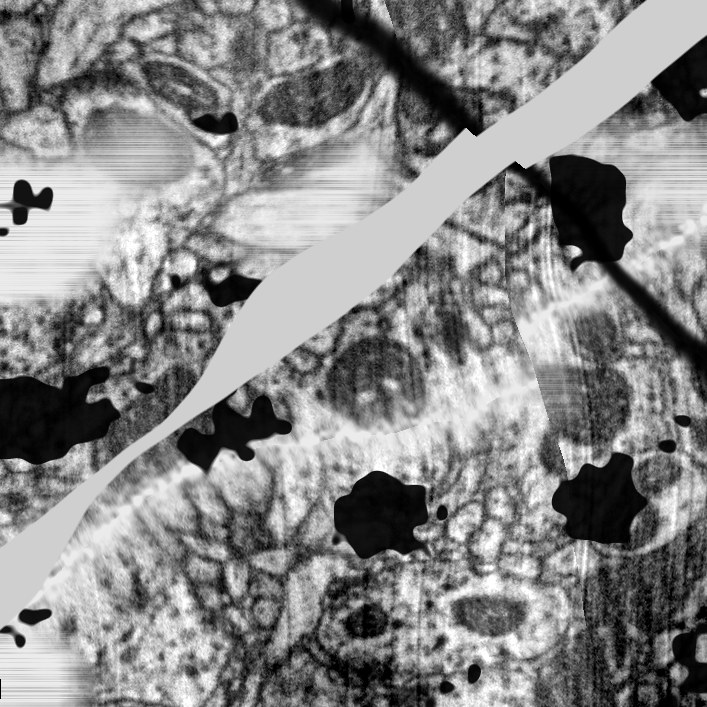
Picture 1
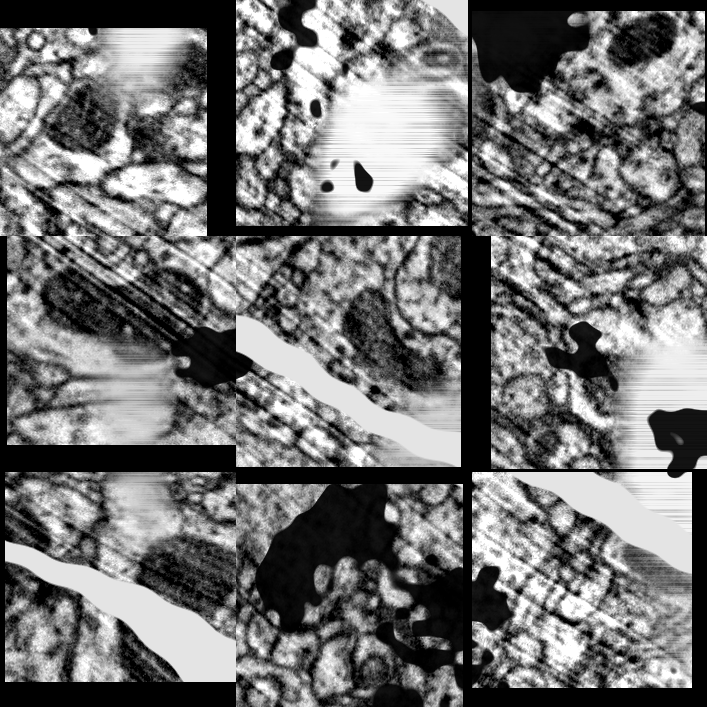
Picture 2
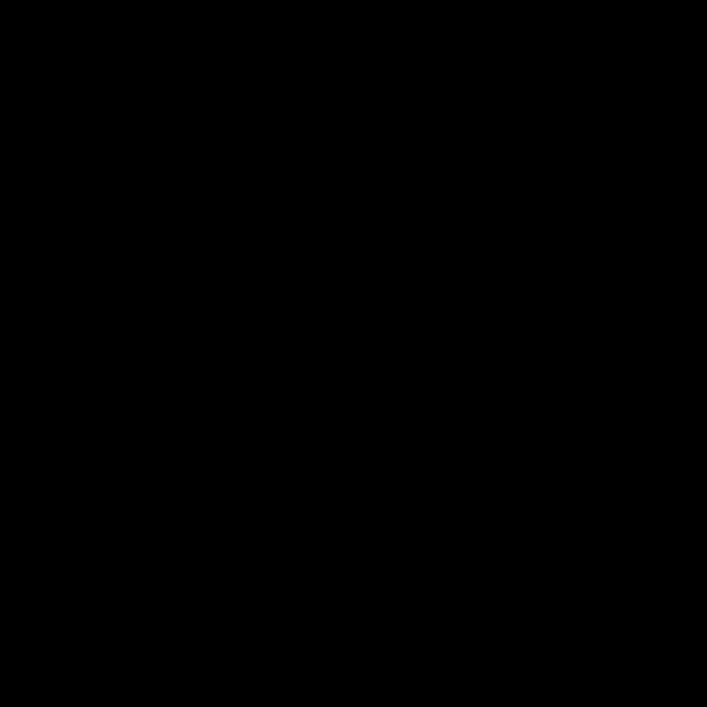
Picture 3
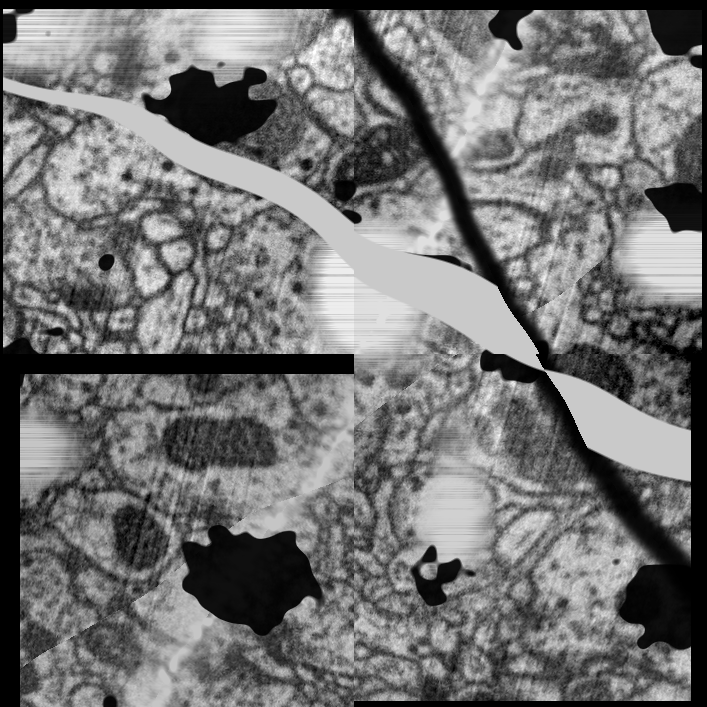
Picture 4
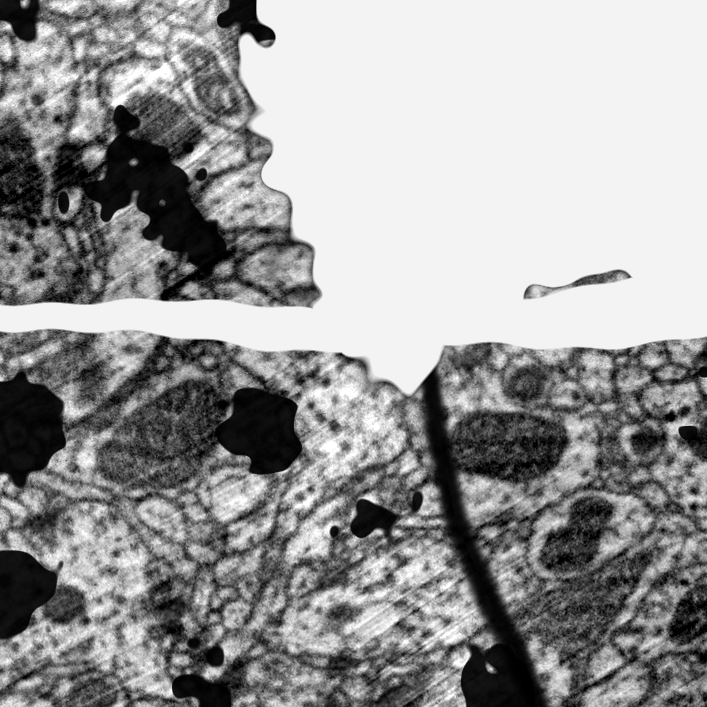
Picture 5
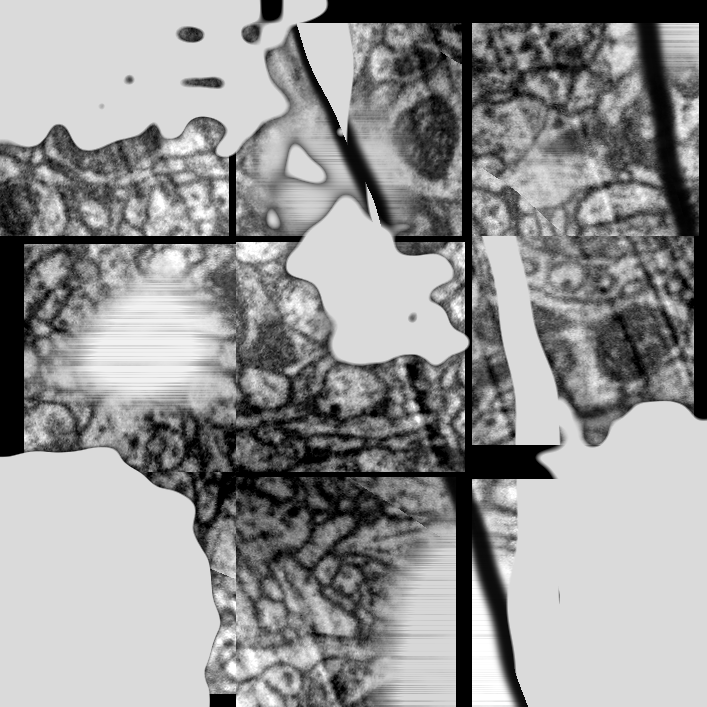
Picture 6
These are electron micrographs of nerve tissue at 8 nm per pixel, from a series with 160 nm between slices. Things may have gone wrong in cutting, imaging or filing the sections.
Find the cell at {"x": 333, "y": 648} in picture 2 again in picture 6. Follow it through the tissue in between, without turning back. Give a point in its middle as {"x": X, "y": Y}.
{"x": 115, "y": 442}

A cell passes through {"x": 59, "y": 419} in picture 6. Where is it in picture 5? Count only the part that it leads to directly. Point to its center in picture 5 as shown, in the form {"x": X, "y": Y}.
{"x": 598, "y": 369}

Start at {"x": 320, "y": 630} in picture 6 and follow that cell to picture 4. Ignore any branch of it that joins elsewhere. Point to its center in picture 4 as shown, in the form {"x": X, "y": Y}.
{"x": 354, "y": 506}

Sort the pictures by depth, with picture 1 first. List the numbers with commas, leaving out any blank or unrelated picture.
1, 5, 4, 2, 6

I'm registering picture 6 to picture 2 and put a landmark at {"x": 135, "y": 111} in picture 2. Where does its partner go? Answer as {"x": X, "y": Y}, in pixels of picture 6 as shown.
{"x": 641, "y": 127}

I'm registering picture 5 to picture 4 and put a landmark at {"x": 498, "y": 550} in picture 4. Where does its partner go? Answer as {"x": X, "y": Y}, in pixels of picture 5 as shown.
{"x": 190, "y": 547}

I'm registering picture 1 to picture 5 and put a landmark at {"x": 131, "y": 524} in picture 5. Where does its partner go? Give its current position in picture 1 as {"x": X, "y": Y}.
{"x": 152, "y": 532}

